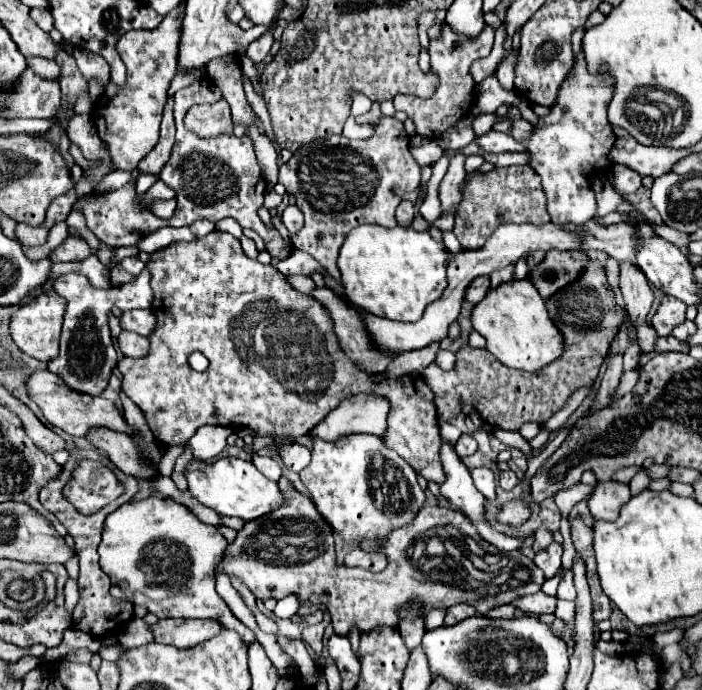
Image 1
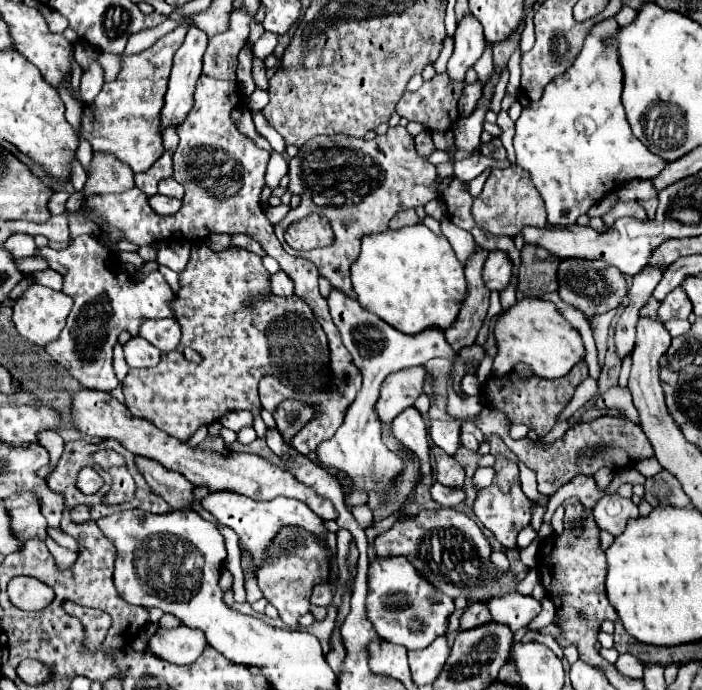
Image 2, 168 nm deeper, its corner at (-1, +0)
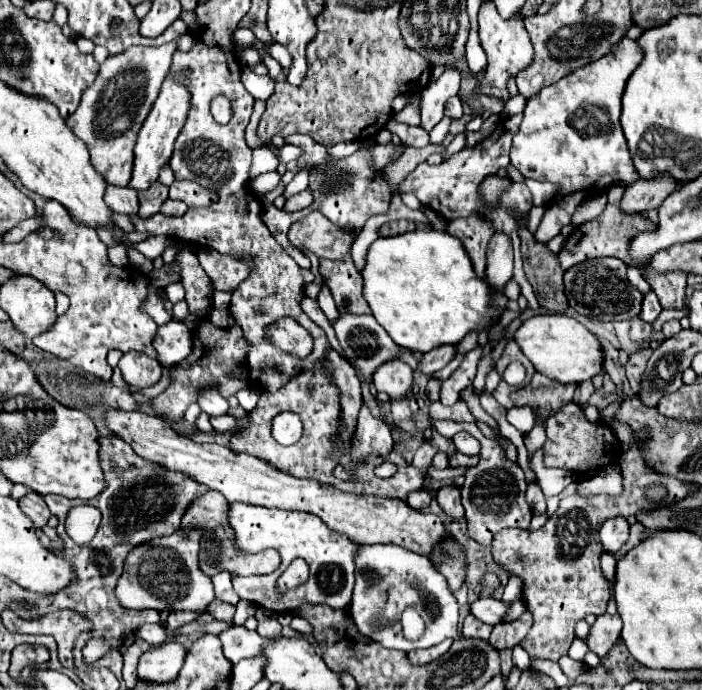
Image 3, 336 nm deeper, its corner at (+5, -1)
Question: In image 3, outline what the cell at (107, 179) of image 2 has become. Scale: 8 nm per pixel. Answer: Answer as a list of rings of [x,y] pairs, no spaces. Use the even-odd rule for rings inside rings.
[[[107,185],[103,199],[109,205],[109,209],[113,209],[115,213],[123,213],[123,215],[133,215],[137,213],[137,207],[139,207],[137,191],[131,187]]]

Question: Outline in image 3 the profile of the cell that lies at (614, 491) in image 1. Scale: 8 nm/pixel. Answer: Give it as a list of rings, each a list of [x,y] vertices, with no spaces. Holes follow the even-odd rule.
[[[613,517],[607,519],[599,529],[599,539],[603,543],[603,549],[609,553],[617,553],[629,539],[629,523],[625,517]]]

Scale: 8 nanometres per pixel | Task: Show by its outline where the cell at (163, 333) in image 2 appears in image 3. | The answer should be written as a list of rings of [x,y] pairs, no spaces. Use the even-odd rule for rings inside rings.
[[[169,321],[157,327],[153,337],[153,349],[157,353],[157,361],[165,365],[179,363],[189,355],[191,347],[191,329],[183,321]]]

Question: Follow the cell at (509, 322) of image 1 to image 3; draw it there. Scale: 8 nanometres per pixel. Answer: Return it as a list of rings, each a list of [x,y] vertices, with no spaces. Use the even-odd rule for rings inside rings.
[[[545,313],[533,315],[521,323],[515,331],[515,343],[521,347],[523,355],[533,363],[535,371],[559,383],[581,383],[595,377],[601,371],[603,353],[597,337],[585,329],[577,319],[565,313]]]

